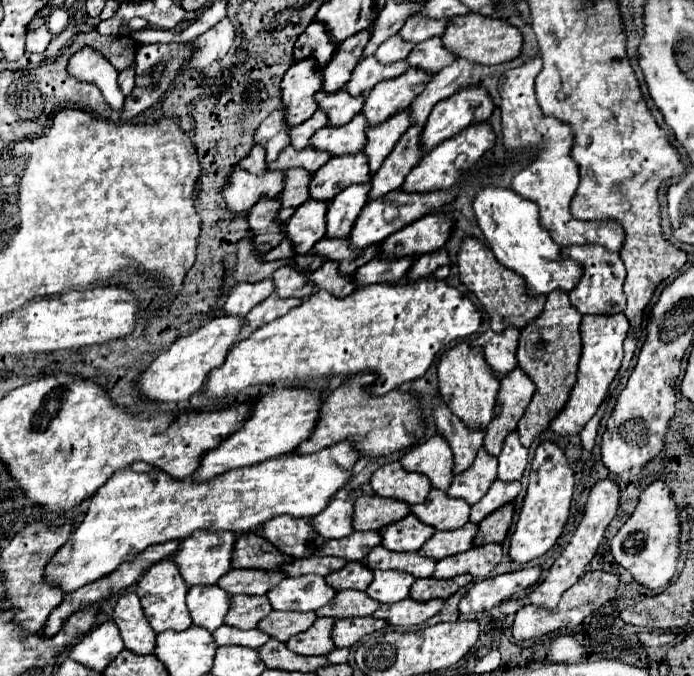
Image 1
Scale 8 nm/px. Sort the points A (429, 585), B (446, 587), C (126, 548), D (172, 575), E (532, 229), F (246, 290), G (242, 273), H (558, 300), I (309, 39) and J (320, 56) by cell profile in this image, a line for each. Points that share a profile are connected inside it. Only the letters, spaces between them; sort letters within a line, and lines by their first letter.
A B
C
D
E
F
G
H
I J

